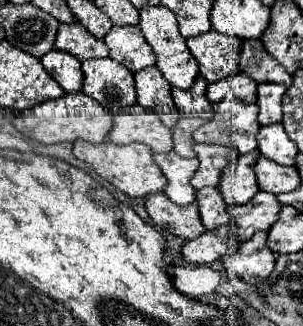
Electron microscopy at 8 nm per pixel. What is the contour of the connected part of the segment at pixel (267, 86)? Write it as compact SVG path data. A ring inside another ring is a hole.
M261 83L257 87L257 105L259 105L259 123L271 125L281 123L281 99L285 95L285 87L277 83Z

